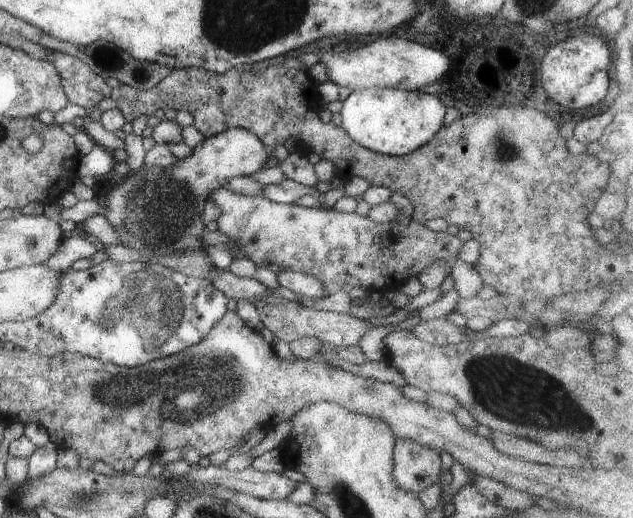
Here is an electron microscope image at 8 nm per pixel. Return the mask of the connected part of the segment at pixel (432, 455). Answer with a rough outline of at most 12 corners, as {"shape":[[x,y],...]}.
{"shape":[[395,440],[391,475],[416,494],[440,474],[438,452]]}

